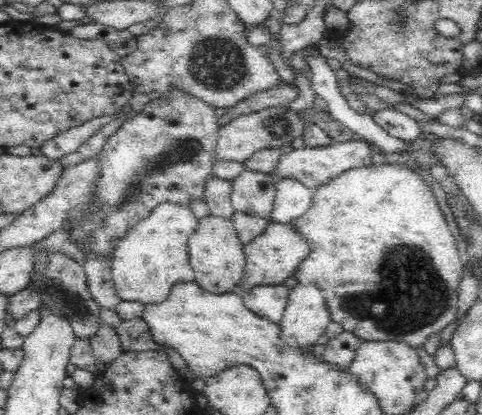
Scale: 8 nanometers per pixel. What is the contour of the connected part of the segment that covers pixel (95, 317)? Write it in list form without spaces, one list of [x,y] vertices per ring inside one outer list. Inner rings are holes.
[[[33,246],[31,250],[35,255],[35,262],[30,282],[33,283],[33,289],[39,293],[41,307],[45,307],[56,316],[68,319],[77,339],[92,340],[94,335],[99,333],[102,323],[100,306],[88,289],[84,266],[74,257],[60,251],[40,251]]]

